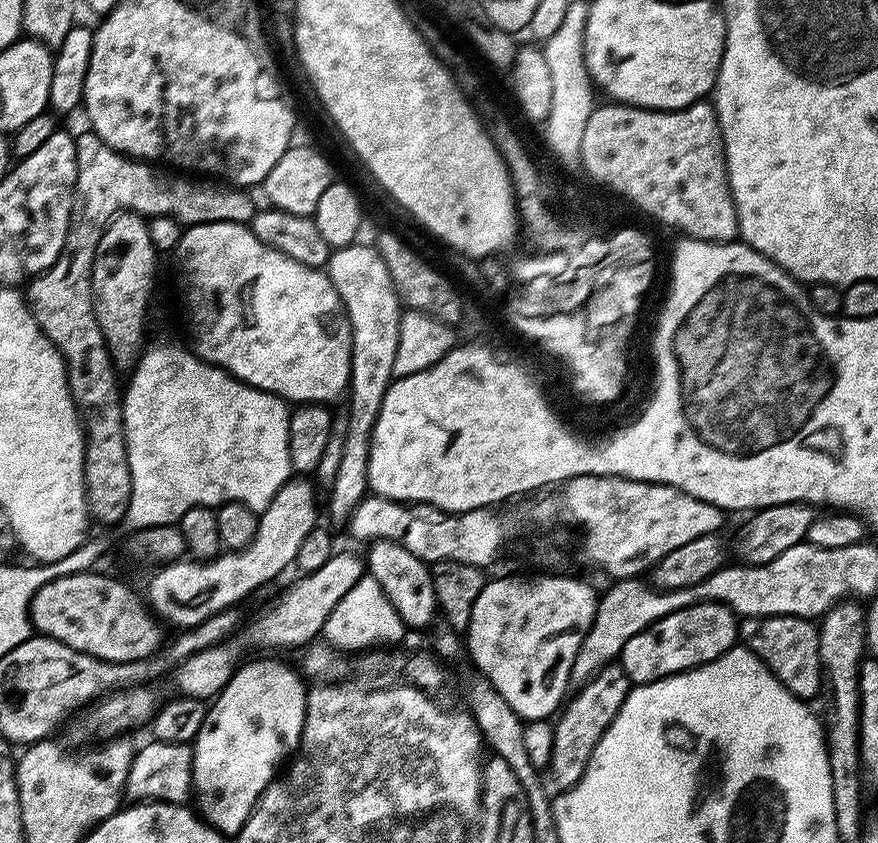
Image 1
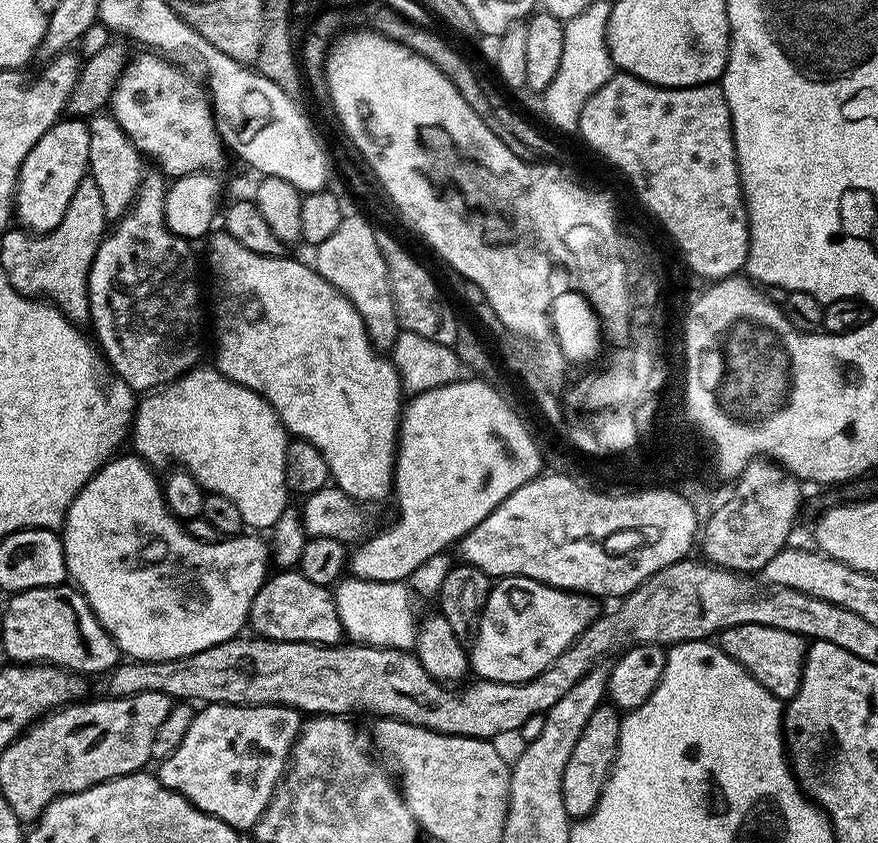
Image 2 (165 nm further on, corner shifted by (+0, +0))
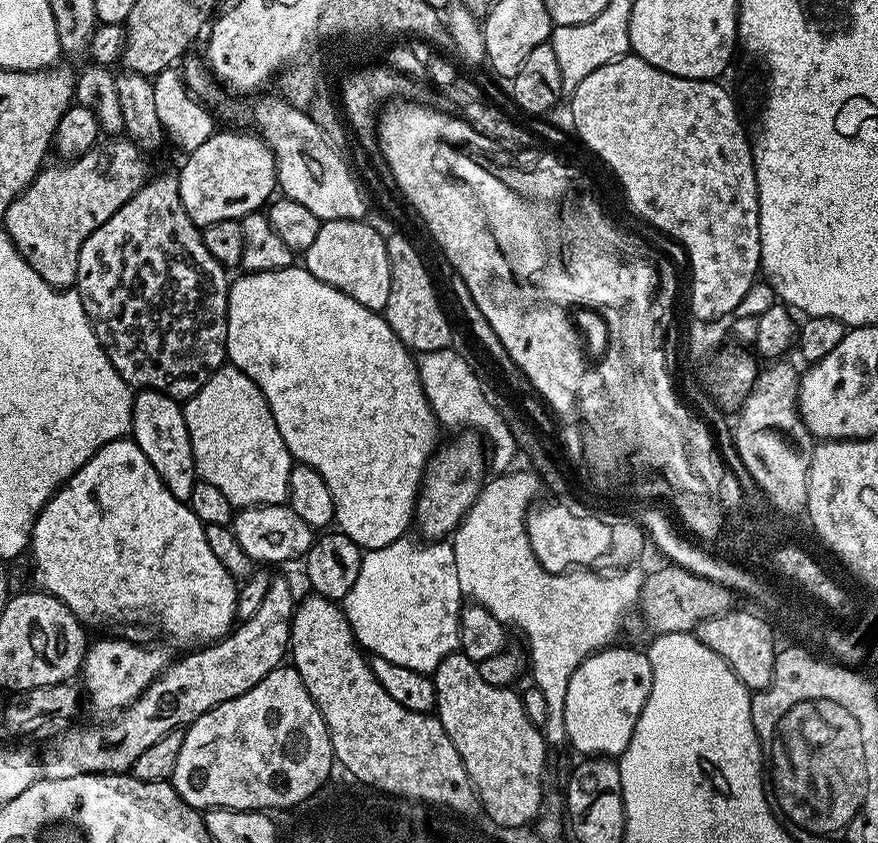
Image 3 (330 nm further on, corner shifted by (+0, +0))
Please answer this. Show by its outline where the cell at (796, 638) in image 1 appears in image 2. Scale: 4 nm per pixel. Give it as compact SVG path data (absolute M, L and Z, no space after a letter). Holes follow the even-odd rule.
M739 624L724 628L718 634L718 647L734 662L744 667L752 677L770 694L774 694L782 702L790 701L798 694L798 686L802 682L804 659L808 653L809 641L790 630L778 630L774 626L761 624Z

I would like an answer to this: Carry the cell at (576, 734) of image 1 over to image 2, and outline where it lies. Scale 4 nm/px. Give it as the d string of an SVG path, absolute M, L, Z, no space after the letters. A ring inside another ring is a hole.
M605 702L590 714L586 726L582 726L574 754L570 754L566 770L562 770L562 806L566 806L566 814L573 821L589 816L594 806L598 806L608 775L612 772L612 764L616 761L621 719L621 713L611 703Z

